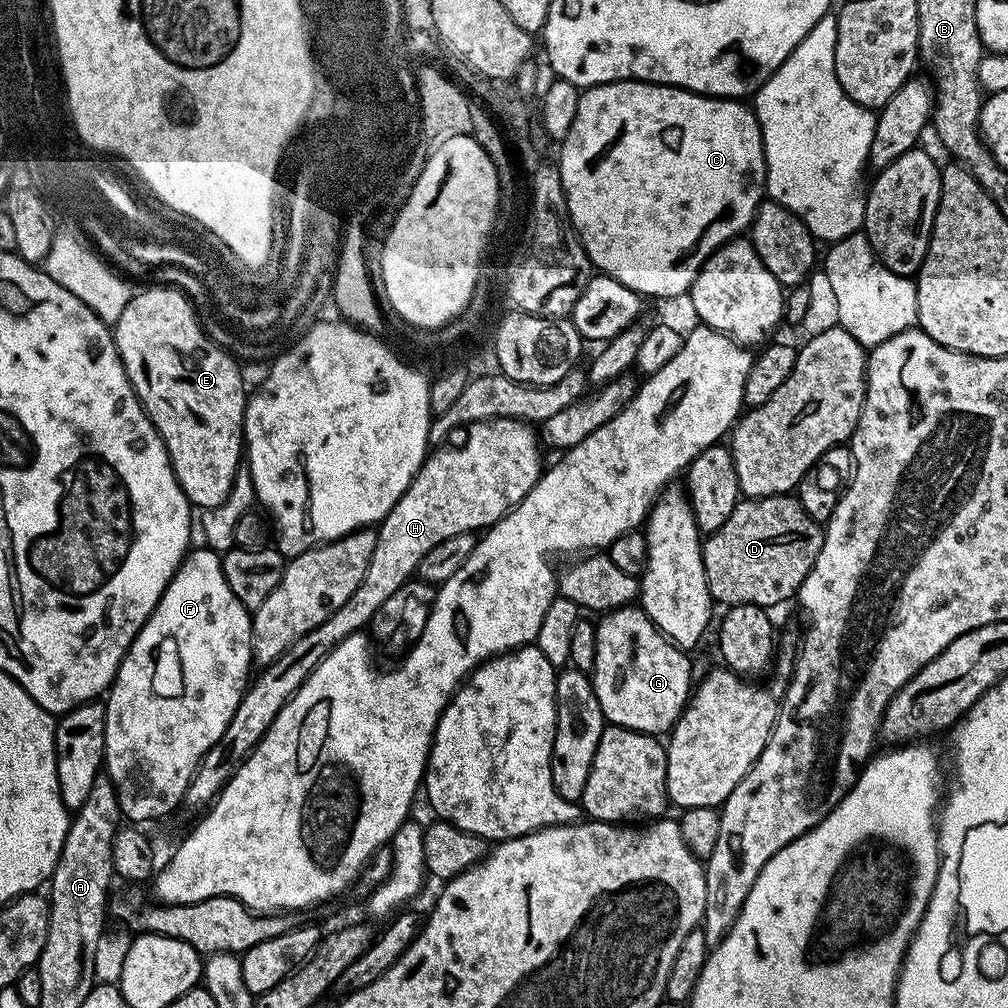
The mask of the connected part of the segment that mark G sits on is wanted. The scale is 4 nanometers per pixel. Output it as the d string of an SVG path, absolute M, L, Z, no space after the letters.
M639 606L615 608L599 620L590 679L605 721L632 731L667 733L684 712L694 688L689 653L666 639Z

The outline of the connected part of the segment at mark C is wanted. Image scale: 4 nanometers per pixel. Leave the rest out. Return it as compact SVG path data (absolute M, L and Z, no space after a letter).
M615 80L609 84L596 84L581 91L578 98L578 111L574 114L574 123L570 125L570 134L559 141L560 160L558 167L562 186L568 203L568 213L572 227L584 245L588 259L603 275L613 276L622 286L639 292L641 297L680 296L689 291L702 266L717 248L729 240L735 240L749 231L756 209L762 203L766 192L764 183L764 143L760 133L760 123L755 111L736 98L717 98L702 96L699 92L687 92L684 88L671 88L669 84L649 84L646 80Z

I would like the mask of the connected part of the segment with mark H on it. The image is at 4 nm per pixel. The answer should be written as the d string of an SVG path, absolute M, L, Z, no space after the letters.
M510 418L477 420L467 429L467 432L468 437L465 438L461 448L440 446L437 447L440 449L436 453L433 451L425 459L412 479L412 485L402 494L402 498L390 510L390 514L386 514L386 518L380 521L376 532L374 554L370 558L366 578L362 578L358 590L354 590L354 594L346 598L346 606L342 606L326 622L322 622L322 626L298 638L298 642L290 645L274 663L267 665L261 671L264 673L257 680L255 677L249 683L238 710L234 710L234 718L230 718L230 726L222 730L222 738L218 738L218 742L214 742L214 746L210 746L208 753L200 760L199 768L192 776L192 781L188 783L187 790L184 791L185 805L189 804L192 808L204 810L215 801L221 790L228 784L228 779L236 773L244 759L267 734L268 727L274 722L274 718L278 718L282 706L286 706L290 697L300 689L302 682L315 670L318 662L322 662L322 658L334 651L343 640L350 638L350 634L367 629L371 625L378 606L382 606L382 602L386 602L386 598L390 598L394 590L398 590L403 584L413 579L422 558L426 558L426 554L430 554L430 550L438 546L438 542L446 542L446 538L454 538L454 534L467 532L476 534L481 530L491 528L513 508L519 506L522 498L526 498L526 494L530 494L532 487L540 481L542 475L540 446L542 447L542 444L538 439L537 429L531 423Z

